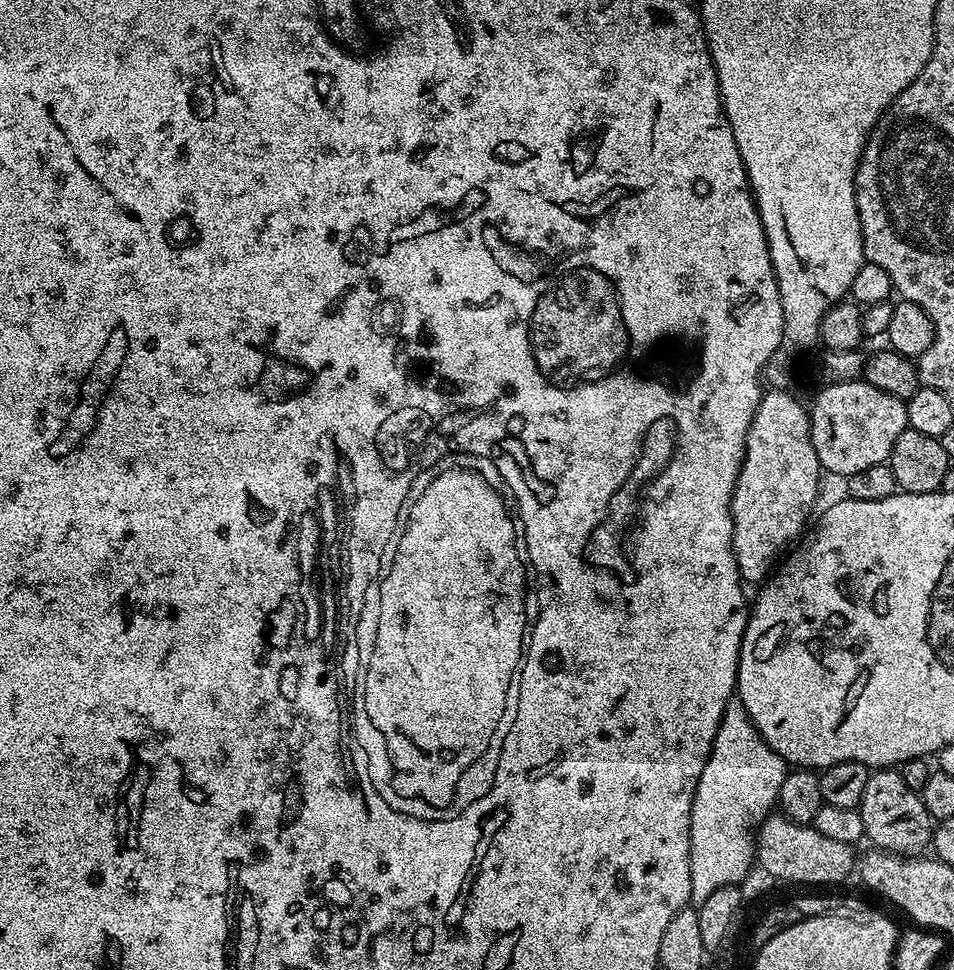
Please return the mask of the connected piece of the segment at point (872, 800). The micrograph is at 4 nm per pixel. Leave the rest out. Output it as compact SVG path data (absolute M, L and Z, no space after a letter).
M882 768L873 771L866 782L866 790L862 790L862 798L858 805L858 811L864 826L864 835L867 843L873 849L881 852L893 852L896 856L907 856L916 858L921 855L924 847L931 845L934 840L934 821L932 815L926 810L922 798L918 792L910 790L906 786L906 781L902 779L902 774L896 768Z

